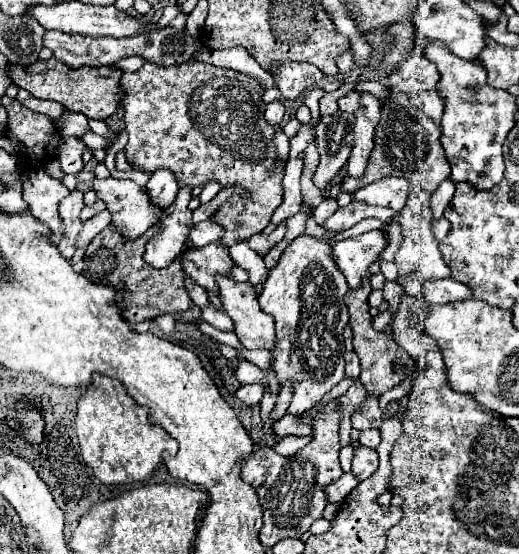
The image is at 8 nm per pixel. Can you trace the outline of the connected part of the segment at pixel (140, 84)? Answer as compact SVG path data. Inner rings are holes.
M191 60L187 64L171 68L147 62L137 72L121 76L121 90L125 130L129 134L129 142L125 146L127 162L135 170L143 170L149 174L161 168L171 170L177 178L179 188L203 188L211 180L215 180L221 188L233 186L233 196L225 200L213 214L213 220L225 230L225 234L221 236L221 244L225 248L249 240L253 234L261 234L263 228L271 222L273 212L283 204L285 176L285 160L277 162L277 148L273 144L273 136L281 130L281 126L271 126L263 116L263 84L259 80L251 80L247 74L217 68L201 60ZM243 192L249 192L247 200L241 198Z

